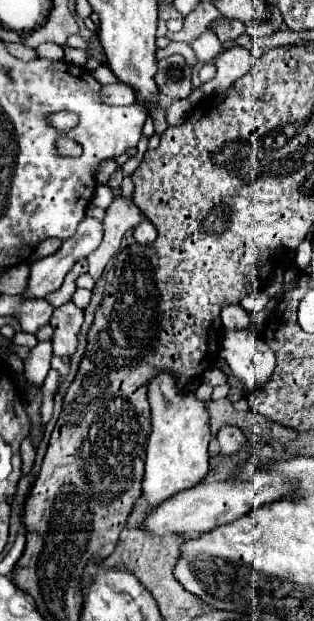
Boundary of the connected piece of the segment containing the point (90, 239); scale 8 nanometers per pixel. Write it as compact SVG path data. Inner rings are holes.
M85 217L85 219L79 223L75 235L63 241L61 249L57 249L57 251L55 251L53 255L49 255L49 257L35 259L35 261L29 263L29 287L27 287L27 291L23 293L23 297L41 299L41 297L45 297L45 295L51 293L51 291L57 291L57 289L61 287L65 275L69 273L69 269L71 269L79 259L83 259L83 257L87 257L89 253L93 253L93 251L99 247L101 241L103 241L103 221L101 221L101 219L95 219L95 217Z

